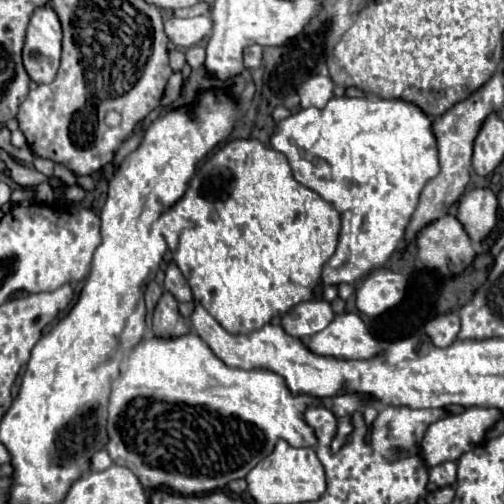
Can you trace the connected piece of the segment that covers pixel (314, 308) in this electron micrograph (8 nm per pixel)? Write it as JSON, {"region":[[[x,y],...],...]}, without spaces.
{"region":[[[325,299],[303,301],[283,315],[281,325],[291,337],[307,339],[309,335],[323,331],[333,321],[333,317],[335,313]]]}

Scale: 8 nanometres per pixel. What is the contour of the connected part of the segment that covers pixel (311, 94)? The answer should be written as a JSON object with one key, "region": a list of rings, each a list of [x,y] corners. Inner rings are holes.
{"region":[[[315,75],[307,81],[303,81],[299,85],[299,97],[301,97],[301,107],[309,107],[309,105],[317,105],[317,109],[321,109],[321,105],[329,103],[329,97],[333,97],[333,81],[331,77],[323,77],[323,75]]]}

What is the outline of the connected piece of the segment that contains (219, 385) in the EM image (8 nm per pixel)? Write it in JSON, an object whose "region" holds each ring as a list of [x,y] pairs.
{"region":[[[187,333],[181,337],[149,337],[139,341],[135,349],[131,349],[129,357],[121,361],[119,375],[111,385],[107,413],[109,441],[105,449],[113,463],[125,465],[137,475],[145,491],[165,489],[177,495],[203,495],[225,489],[229,481],[245,479],[259,461],[273,453],[279,439],[287,439],[293,447],[315,447],[317,437],[303,417],[311,405],[323,405],[337,417],[333,449],[339,451],[353,433],[351,413],[369,401],[371,397],[365,393],[343,393],[323,399],[295,395],[273,371],[243,371],[227,367],[213,355],[203,339],[197,337],[197,333]]]}

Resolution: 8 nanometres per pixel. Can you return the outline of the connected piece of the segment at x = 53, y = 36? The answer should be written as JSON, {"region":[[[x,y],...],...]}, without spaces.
{"region":[[[45,3],[43,7],[37,7],[31,15],[29,27],[27,27],[27,37],[25,37],[25,47],[23,47],[23,65],[29,77],[35,83],[51,83],[57,75],[59,69],[59,57],[61,57],[61,21],[57,21],[57,13],[51,7],[51,3]]]}

